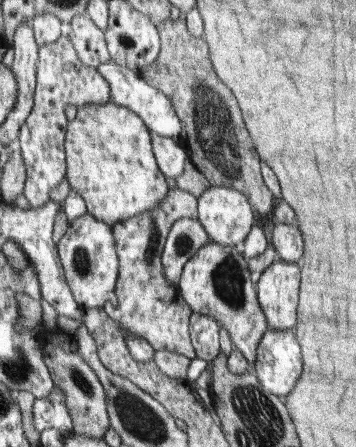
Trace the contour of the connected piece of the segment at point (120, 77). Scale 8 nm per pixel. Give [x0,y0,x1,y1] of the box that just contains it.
[97,62,180,140]

